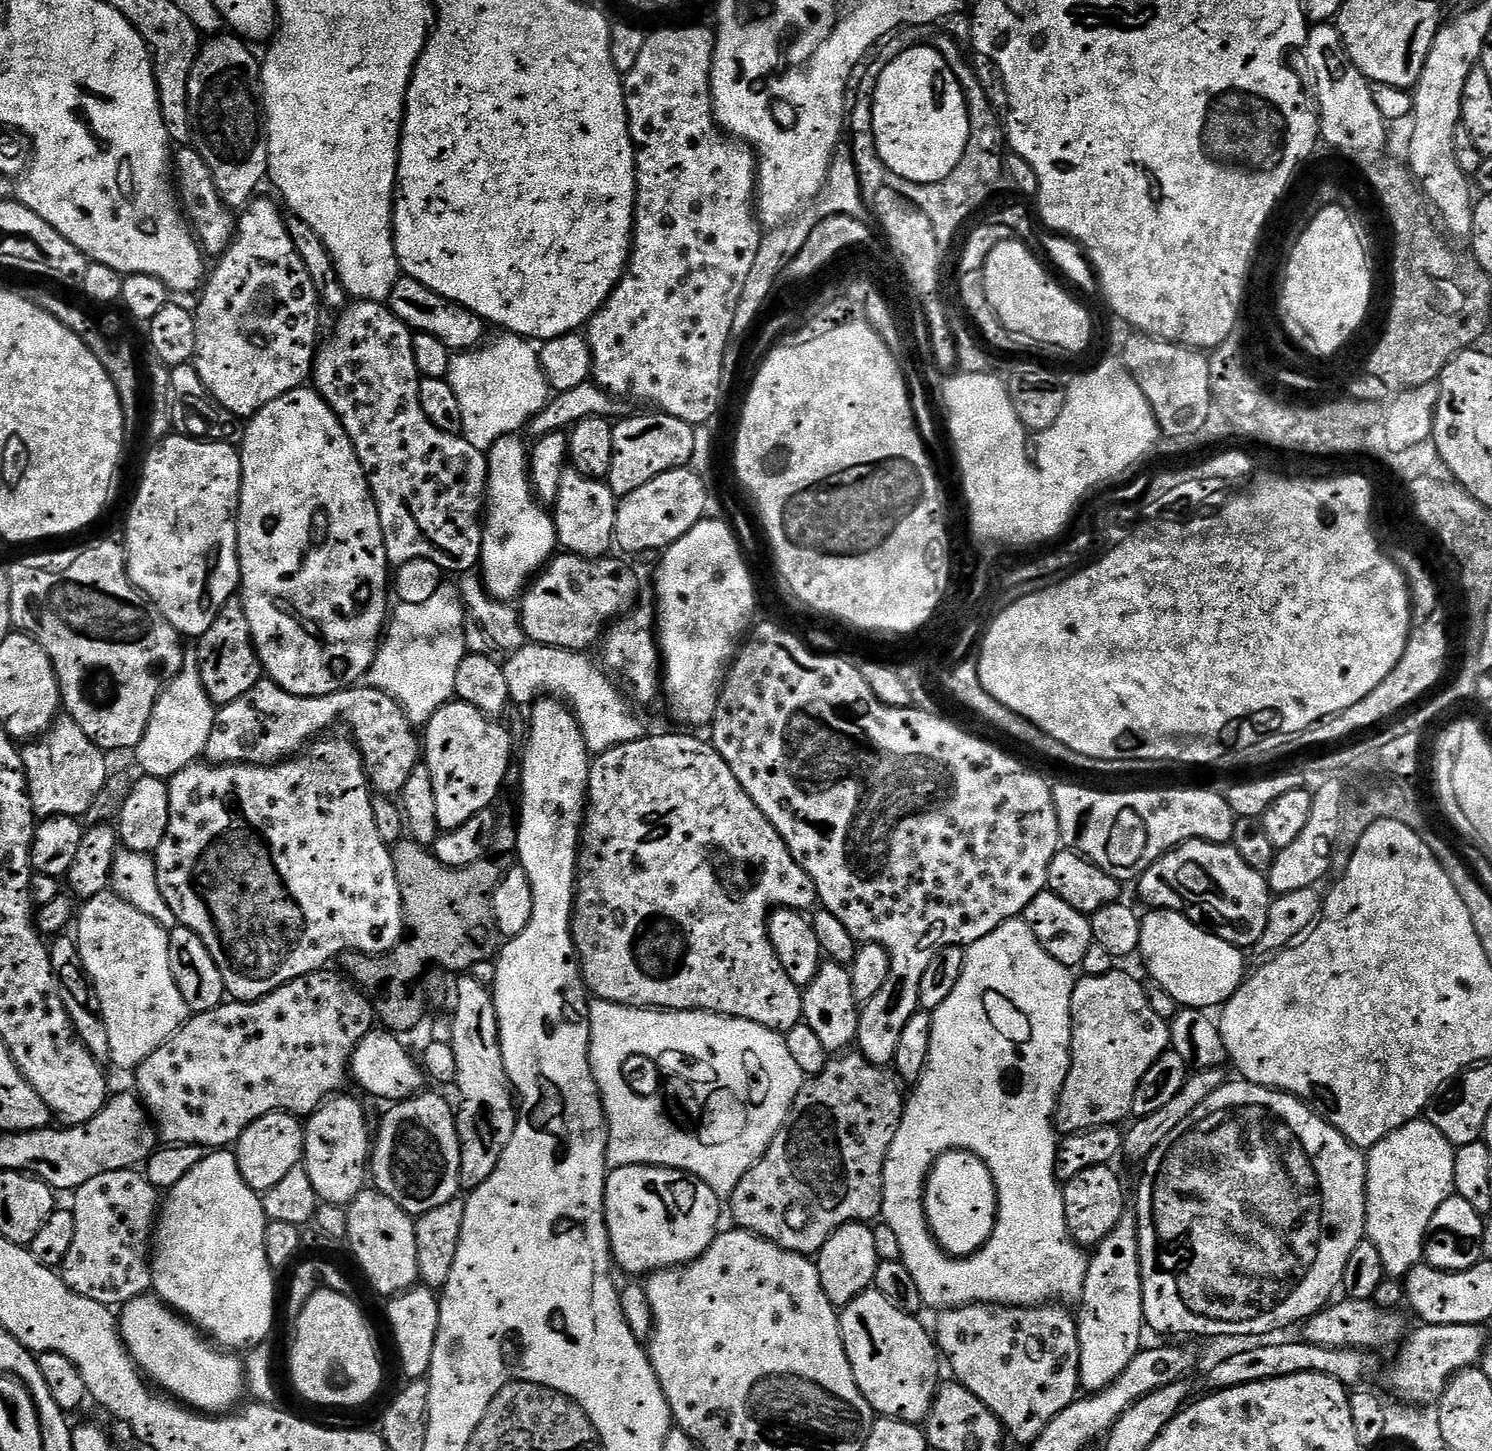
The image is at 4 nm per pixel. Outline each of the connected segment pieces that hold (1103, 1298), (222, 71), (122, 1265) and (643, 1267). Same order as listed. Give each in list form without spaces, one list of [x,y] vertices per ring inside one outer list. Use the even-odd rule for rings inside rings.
[[[1135,1215],[1123,1216],[1118,1222],[1118,1226],[1114,1226],[1114,1230],[1110,1230],[1110,1234],[1106,1234],[1106,1238],[1102,1238],[1102,1242],[1096,1245],[1091,1253],[1086,1282],[1078,1301],[1079,1308],[1076,1333],[1080,1343],[1080,1361],[1078,1362],[1080,1388],[1085,1393],[1091,1394],[1109,1388],[1118,1378],[1118,1374],[1122,1374],[1122,1370],[1126,1370],[1126,1366],[1130,1366],[1130,1362],[1134,1362],[1136,1355],[1142,1351],[1140,1339],[1143,1338],[1144,1332],[1146,1333],[1146,1325],[1144,1322],[1142,1274],[1140,1273],[1138,1222]]]
[[[216,34],[205,39],[194,70],[190,70],[188,87],[191,143],[206,162],[222,202],[233,210],[243,209],[257,195],[256,187],[265,183],[268,174],[268,141],[260,95],[261,61],[251,50],[235,34]]]
[[[123,1168],[90,1178],[90,1182],[75,1189],[75,1196],[74,1242],[70,1242],[70,1254],[66,1254],[62,1265],[64,1285],[82,1294],[82,1298],[109,1306],[123,1306],[145,1295],[152,1288],[150,1245],[158,1219],[158,1190],[144,1177],[143,1171]]]
[[[631,1164],[630,1166],[611,1169],[608,1174],[608,1181],[604,1184],[604,1221],[608,1231],[608,1241],[612,1247],[612,1258],[615,1267],[619,1271],[621,1268],[622,1271],[629,1272],[632,1278],[644,1278],[651,1273],[660,1272],[664,1268],[680,1268],[689,1264],[691,1260],[696,1260],[712,1245],[714,1238],[718,1235],[718,1229],[721,1227],[721,1225],[719,1226],[720,1204],[722,1204],[721,1197],[716,1196],[714,1190],[710,1190],[710,1186],[706,1186],[706,1182],[702,1182],[697,1176],[680,1172],[677,1168],[653,1168],[651,1164]]]

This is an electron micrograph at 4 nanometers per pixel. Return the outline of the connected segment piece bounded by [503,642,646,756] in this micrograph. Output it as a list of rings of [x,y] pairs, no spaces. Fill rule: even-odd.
[[[531,642],[524,644],[503,663],[511,703],[528,706],[535,703],[538,696],[549,696],[567,704],[579,722],[583,740],[592,756],[605,753],[616,745],[640,740],[646,734],[627,695],[616,688],[612,678],[598,664],[596,666],[587,653]]]

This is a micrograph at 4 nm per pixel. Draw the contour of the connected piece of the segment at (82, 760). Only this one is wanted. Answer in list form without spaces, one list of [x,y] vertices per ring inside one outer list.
[[[67,714],[57,715],[43,736],[25,743],[22,755],[28,779],[28,797],[33,812],[40,818],[87,817],[90,806],[94,806],[94,798],[98,798],[110,775],[109,757],[104,749],[90,742],[90,738],[82,734],[82,726],[78,726],[78,722],[71,720]]]

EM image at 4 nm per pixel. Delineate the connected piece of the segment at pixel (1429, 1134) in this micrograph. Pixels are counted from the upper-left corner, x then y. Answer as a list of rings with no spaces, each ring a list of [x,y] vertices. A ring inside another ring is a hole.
[[[1417,1118],[1415,1120],[1411,1120],[1408,1124],[1403,1124],[1401,1128],[1394,1130],[1386,1138],[1379,1140],[1373,1148],[1367,1149],[1366,1163],[1368,1165],[1368,1169],[1366,1170],[1366,1190],[1364,1191],[1364,1197],[1366,1198],[1366,1222],[1364,1223],[1364,1231],[1366,1233],[1366,1239],[1370,1242],[1374,1242],[1374,1246],[1378,1246],[1378,1254],[1382,1254],[1382,1266],[1389,1277],[1407,1277],[1408,1272],[1423,1261],[1424,1239],[1428,1233],[1430,1218],[1434,1218],[1434,1210],[1438,1210],[1438,1206],[1442,1206],[1442,1202],[1446,1202],[1448,1197],[1453,1195],[1454,1192],[1455,1157],[1456,1148],[1454,1145],[1451,1144],[1450,1141],[1434,1127],[1434,1125],[1429,1124],[1427,1119],[1424,1118]]]

